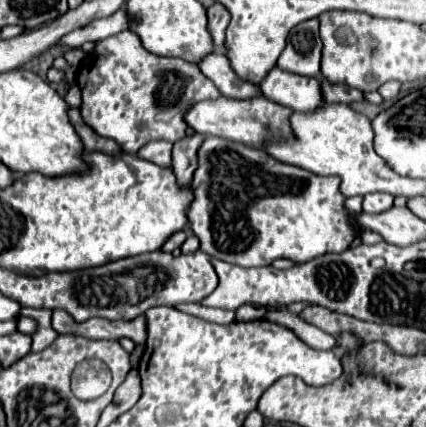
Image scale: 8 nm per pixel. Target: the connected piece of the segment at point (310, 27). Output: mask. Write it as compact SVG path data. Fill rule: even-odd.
M317 18L305 20L289 32L287 48L281 52L277 66L285 72L301 76L319 76L321 66L321 38Z

